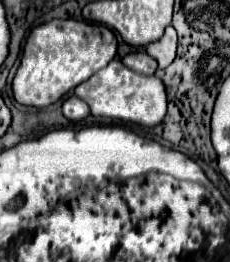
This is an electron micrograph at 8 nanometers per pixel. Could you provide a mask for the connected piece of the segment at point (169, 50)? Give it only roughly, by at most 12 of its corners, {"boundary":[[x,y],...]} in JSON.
{"boundary":[[167,26],[161,40],[147,46],[147,54],[167,68],[175,60],[177,32]]}

